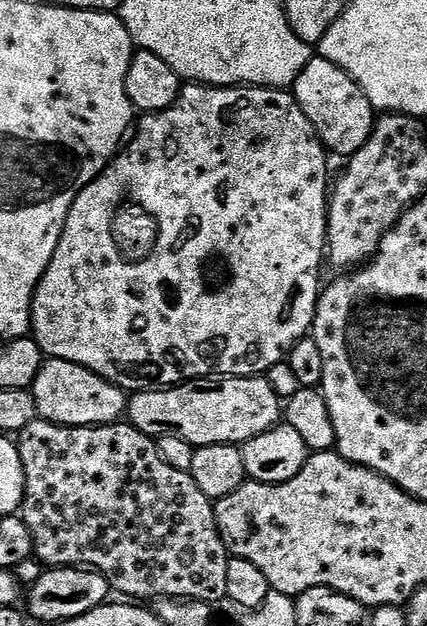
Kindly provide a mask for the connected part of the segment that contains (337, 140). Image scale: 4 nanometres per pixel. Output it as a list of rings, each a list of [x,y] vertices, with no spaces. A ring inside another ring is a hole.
[[[319,55],[313,57],[296,76],[292,94],[327,150],[351,155],[367,139],[373,122],[369,103],[357,84],[336,64]]]

